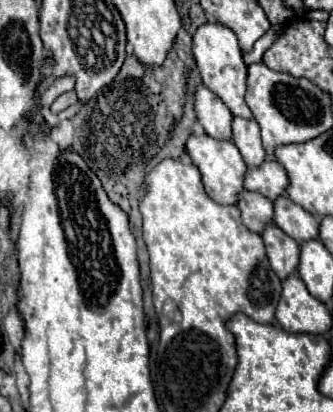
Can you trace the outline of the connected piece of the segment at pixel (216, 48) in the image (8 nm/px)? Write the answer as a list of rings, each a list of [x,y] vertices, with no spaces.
[[[206,23],[206,25],[198,27],[194,33],[194,59],[196,59],[198,71],[202,75],[202,83],[226,103],[226,107],[232,111],[232,115],[242,117],[242,119],[252,119],[252,111],[248,109],[248,105],[244,101],[248,67],[242,59],[242,51],[238,47],[236,35],[218,23]]]

